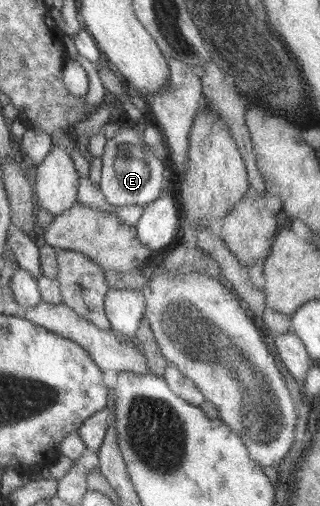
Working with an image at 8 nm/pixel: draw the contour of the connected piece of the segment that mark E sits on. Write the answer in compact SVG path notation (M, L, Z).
M124 127L115 137L107 140L102 160L100 191L114 209L128 206L146 207L155 201L165 183L164 164L153 156L152 149L144 142L136 128Z

